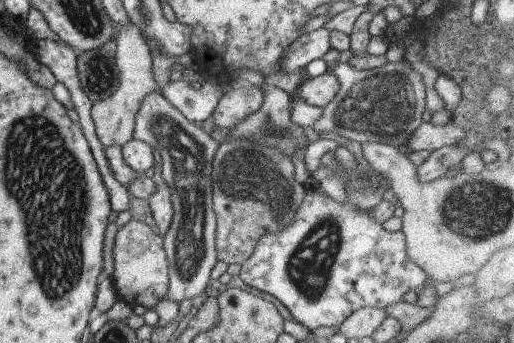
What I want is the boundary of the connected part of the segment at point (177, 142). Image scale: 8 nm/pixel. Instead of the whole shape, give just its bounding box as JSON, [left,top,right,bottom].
[133,91,218,304]

